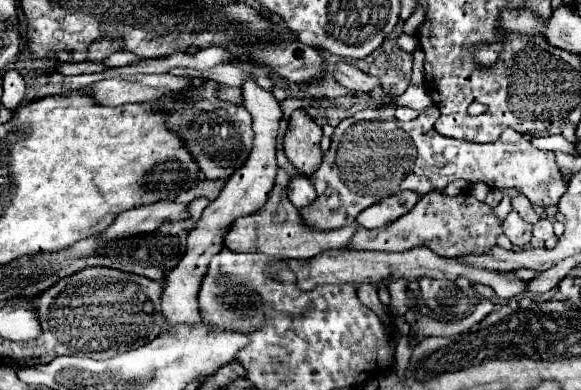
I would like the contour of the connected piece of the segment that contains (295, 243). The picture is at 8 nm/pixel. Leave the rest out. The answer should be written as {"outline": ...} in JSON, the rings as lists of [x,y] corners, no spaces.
{"outline":[[[279,168],[277,182],[269,194],[267,204],[261,210],[257,210],[255,214],[243,216],[241,220],[235,220],[231,224],[229,232],[223,238],[223,246],[227,250],[231,250],[231,252],[263,252],[267,256],[283,256],[287,260],[309,260],[309,258],[317,256],[319,252],[347,246],[347,242],[355,234],[357,226],[353,224],[353,226],[329,230],[329,232],[321,232],[321,230],[305,226],[299,216],[299,210],[295,210],[295,206],[287,200],[285,188],[287,188],[289,178],[291,176]]]}

